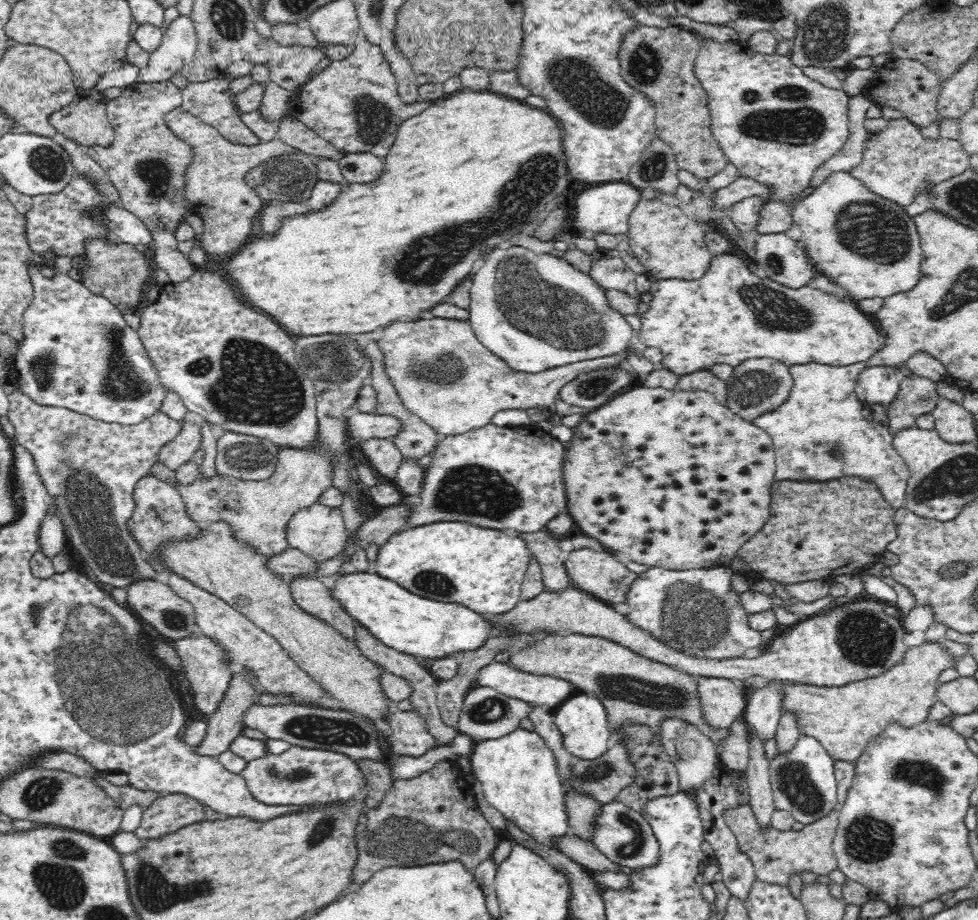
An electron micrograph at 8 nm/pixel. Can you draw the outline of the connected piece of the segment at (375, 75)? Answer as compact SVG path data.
M368 40L354 45L352 52L342 60L332 60L329 66L318 70L293 93L288 116L303 122L308 128L340 152L371 152L384 158L396 140L400 124L426 110L436 100L406 104L399 95L396 76L379 46Z

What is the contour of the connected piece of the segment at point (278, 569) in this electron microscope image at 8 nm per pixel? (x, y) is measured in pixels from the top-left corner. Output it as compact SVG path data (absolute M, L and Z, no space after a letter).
M288 547L278 554L268 555L265 565L279 575L308 574L316 570L317 562L297 548Z

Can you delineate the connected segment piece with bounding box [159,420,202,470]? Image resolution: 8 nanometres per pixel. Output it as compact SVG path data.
M182 420L182 429L174 440L164 444L159 452L159 461L170 470L176 470L185 462L192 460L196 450L202 447L201 426Z

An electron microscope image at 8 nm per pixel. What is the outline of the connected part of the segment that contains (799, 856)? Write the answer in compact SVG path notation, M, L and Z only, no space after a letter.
M750 806L728 809L725 812L725 819L726 825L732 829L738 839L740 850L753 862L756 878L772 884L788 884L792 872L800 874L804 870L810 870L814 874L828 874L830 870L836 870L837 860L831 846L839 824L838 813L839 807L836 807L824 818L806 825L800 832L794 830L779 832L772 827L766 832L761 832Z

